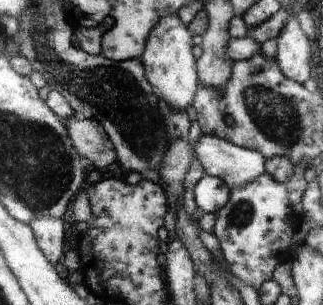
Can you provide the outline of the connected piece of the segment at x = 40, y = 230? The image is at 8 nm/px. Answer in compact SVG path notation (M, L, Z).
M45 216L35 219L29 226L46 257L54 264L63 261L66 251L64 220Z

